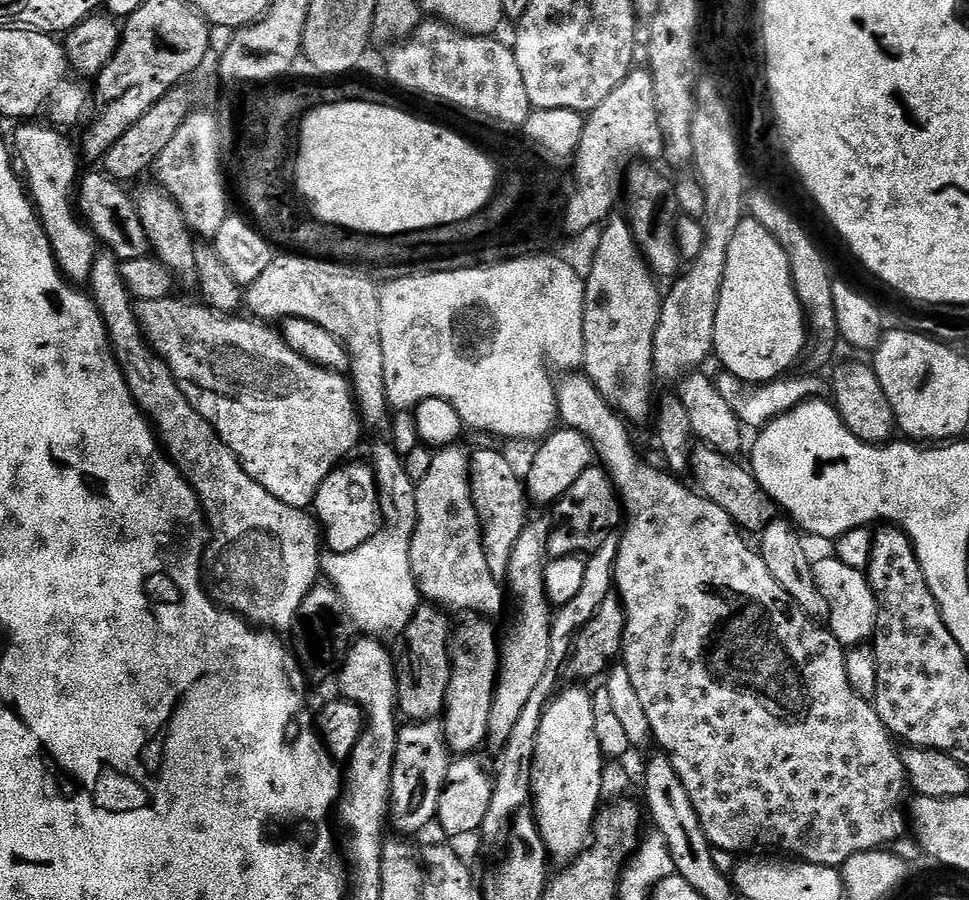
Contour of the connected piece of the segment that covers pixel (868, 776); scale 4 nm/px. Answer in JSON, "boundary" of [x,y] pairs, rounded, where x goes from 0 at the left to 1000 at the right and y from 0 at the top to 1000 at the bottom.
{"boundary":[[[586,416],[577,423],[576,462],[585,474],[595,476],[610,491],[618,519],[626,522],[632,539],[640,551],[646,581],[638,596],[640,611],[636,621],[634,653],[644,670],[646,687],[642,737],[650,749],[650,758],[654,758],[654,767],[667,788],[667,796],[671,798],[674,821],[676,826],[681,826],[680,834],[688,840],[700,864],[704,864],[704,873],[708,873],[708,882],[712,882],[712,891],[716,891],[716,900],[720,900],[724,922],[729,922],[729,931],[736,943],[744,948],[808,949],[813,953],[830,956],[833,960],[866,966],[881,949],[921,940],[934,928],[936,920],[933,919],[938,919],[939,916],[935,906],[935,889],[933,893],[933,883],[938,883],[939,880],[937,857],[933,853],[927,831],[925,836],[926,828],[921,814],[910,802],[903,786],[890,777],[881,762],[877,762],[871,717],[863,712],[863,707],[849,692],[832,683],[824,669],[819,669],[819,664],[815,664],[815,660],[811,660],[811,656],[803,651],[799,638],[795,638],[795,629],[791,629],[777,606],[775,609],[768,601],[769,592],[745,562],[723,551],[717,541],[709,542],[702,534],[705,532],[701,528],[684,519],[676,520],[660,508],[660,502],[648,481],[649,472],[627,448],[627,443],[609,426],[606,418]]]}

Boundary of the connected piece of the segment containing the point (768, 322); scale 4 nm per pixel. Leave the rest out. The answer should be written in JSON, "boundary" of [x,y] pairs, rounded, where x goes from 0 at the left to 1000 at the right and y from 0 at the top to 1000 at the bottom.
{"boundary":[[[770,242],[762,251],[762,256],[757,256],[757,264],[753,269],[753,282],[749,282],[749,304],[745,309],[745,322],[741,331],[741,349],[737,358],[737,388],[738,399],[743,399],[743,404],[748,414],[752,418],[760,418],[763,422],[777,429],[782,427],[796,427],[798,422],[804,422],[810,416],[816,414],[817,409],[821,404],[821,399],[829,397],[832,391],[832,381],[830,382],[830,371],[832,376],[832,352],[830,344],[825,336],[824,327],[820,324],[820,316],[817,312],[816,296],[813,290],[812,282],[809,281],[807,273],[801,268],[799,260],[791,256],[778,243]]]}

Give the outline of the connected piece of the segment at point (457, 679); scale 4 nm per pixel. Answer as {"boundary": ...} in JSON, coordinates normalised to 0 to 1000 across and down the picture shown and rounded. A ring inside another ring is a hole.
{"boundary":[[[491,682],[478,689],[479,693],[467,699],[463,716],[466,747],[456,792],[458,818],[463,834],[470,839],[486,839],[501,828],[517,731],[516,707],[509,692]]]}

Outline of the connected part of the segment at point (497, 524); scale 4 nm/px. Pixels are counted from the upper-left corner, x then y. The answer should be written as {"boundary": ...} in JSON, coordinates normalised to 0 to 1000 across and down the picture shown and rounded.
{"boundary":[[[495,498],[486,503],[485,540],[487,557],[495,577],[495,588],[499,590],[499,614],[502,629],[506,629],[506,638],[520,647],[524,643],[523,630],[526,629],[527,616],[540,587],[547,579],[547,557],[542,534],[533,526],[533,520],[516,502],[508,498]]]}

